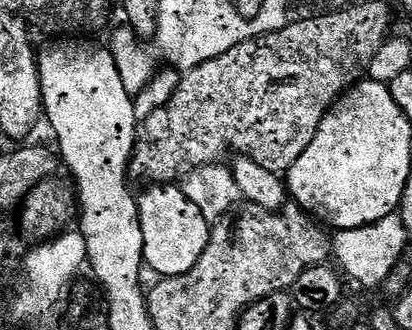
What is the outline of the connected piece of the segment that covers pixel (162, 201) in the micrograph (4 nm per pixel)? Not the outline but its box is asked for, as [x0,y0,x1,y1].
[139,185,211,277]

